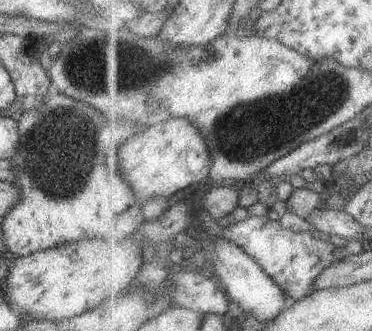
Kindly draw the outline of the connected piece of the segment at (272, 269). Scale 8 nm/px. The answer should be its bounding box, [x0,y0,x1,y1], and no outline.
[224,216,346,302]

